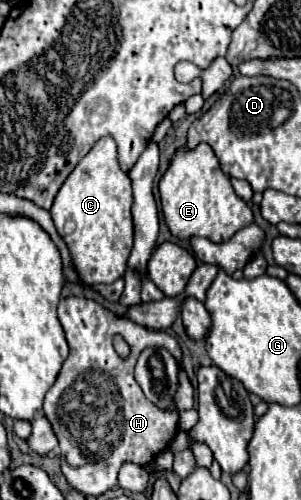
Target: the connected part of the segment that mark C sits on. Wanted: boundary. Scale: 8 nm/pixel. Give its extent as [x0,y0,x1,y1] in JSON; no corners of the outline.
[50,137,134,287]

